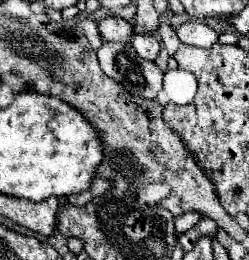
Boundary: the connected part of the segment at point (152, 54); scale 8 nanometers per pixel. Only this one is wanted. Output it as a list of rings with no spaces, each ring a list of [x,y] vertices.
[[[136,34],[136,36],[132,36],[132,46],[146,60],[156,60],[156,56],[160,52],[160,42],[154,34]]]

